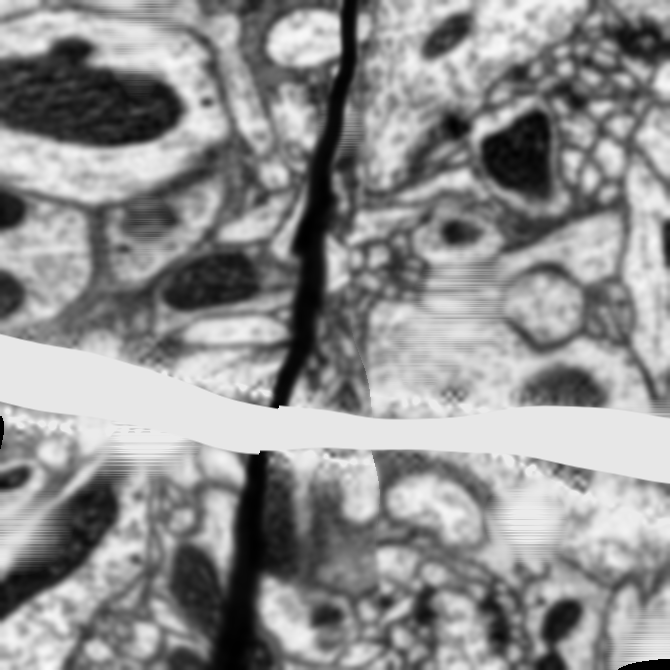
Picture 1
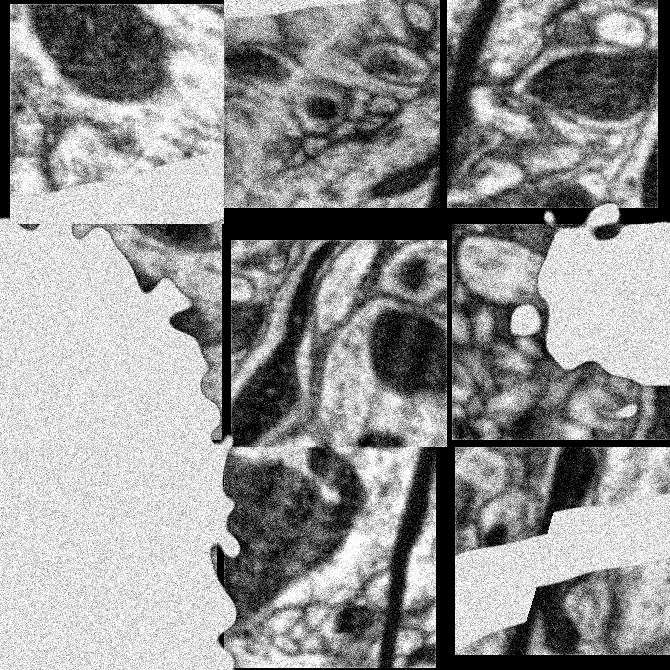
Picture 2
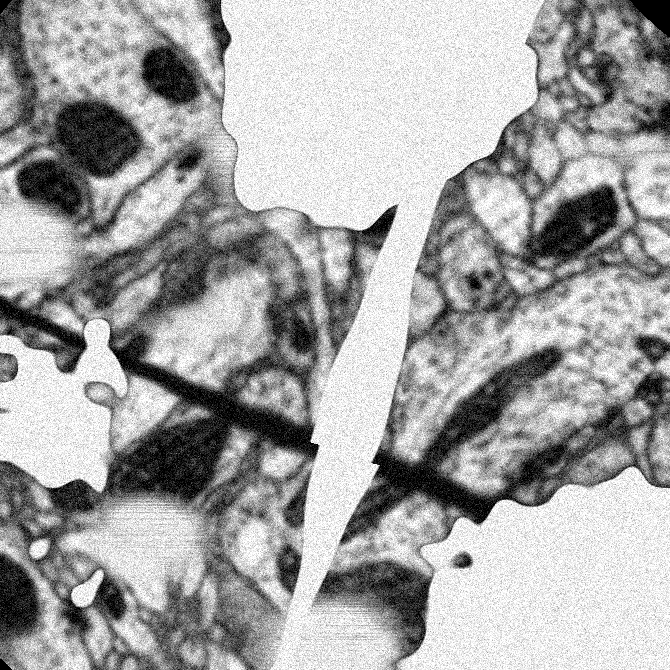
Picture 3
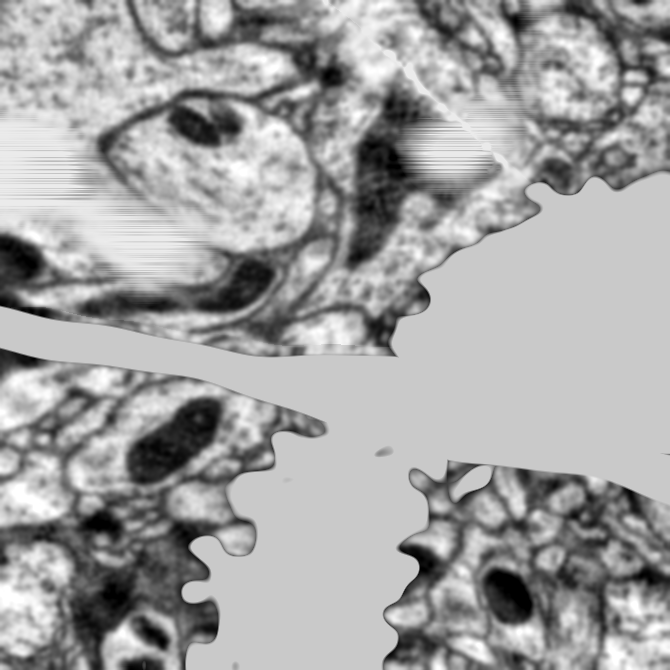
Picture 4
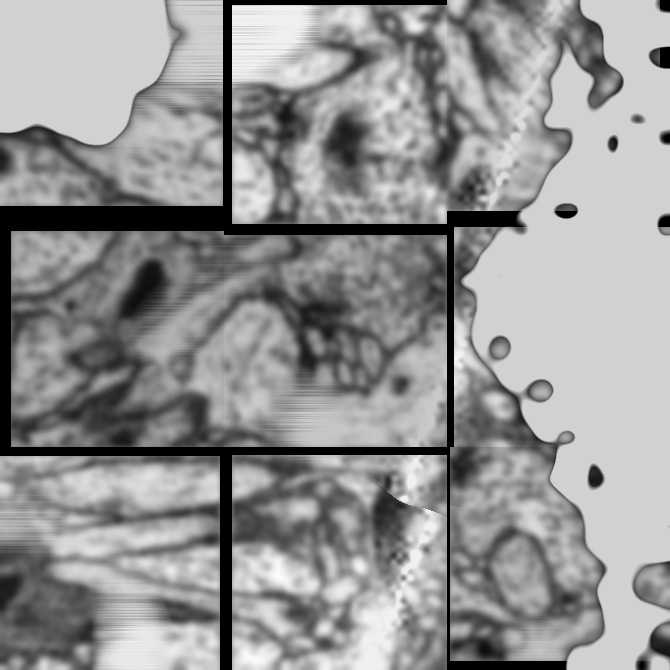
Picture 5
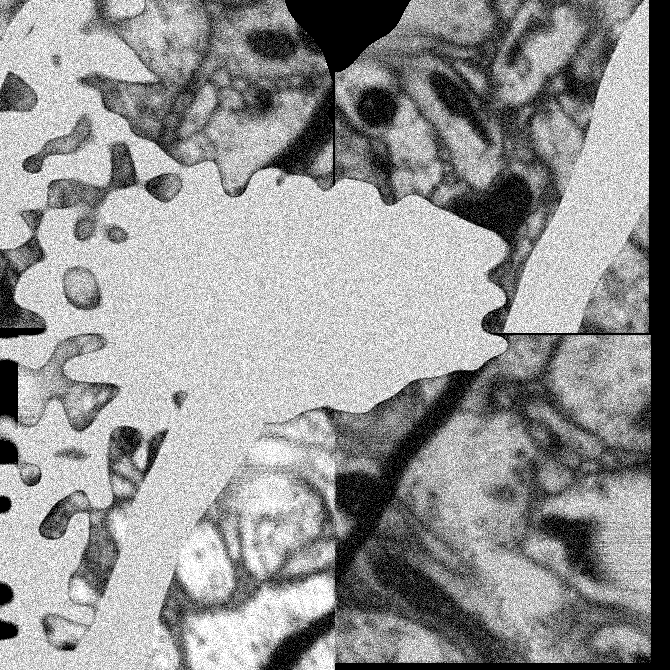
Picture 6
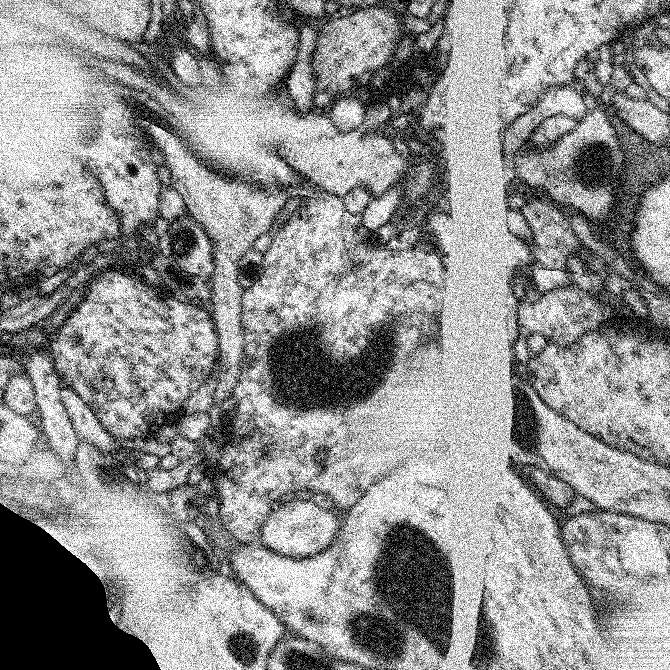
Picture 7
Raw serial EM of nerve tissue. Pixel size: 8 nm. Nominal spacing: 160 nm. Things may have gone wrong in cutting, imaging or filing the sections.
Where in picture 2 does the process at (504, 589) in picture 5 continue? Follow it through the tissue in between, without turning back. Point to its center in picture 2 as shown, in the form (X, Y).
(325, 18)

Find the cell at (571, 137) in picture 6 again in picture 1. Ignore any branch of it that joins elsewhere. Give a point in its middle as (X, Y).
(587, 249)

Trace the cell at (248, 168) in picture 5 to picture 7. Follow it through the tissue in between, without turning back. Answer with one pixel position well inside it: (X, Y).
(440, 571)

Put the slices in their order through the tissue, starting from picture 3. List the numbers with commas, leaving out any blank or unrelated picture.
3, 2, 1, 6, 7, 4, 5

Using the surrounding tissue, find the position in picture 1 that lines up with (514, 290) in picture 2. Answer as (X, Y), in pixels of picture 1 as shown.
(308, 26)

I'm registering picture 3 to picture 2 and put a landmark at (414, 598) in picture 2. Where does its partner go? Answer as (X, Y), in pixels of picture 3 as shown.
(593, 189)

